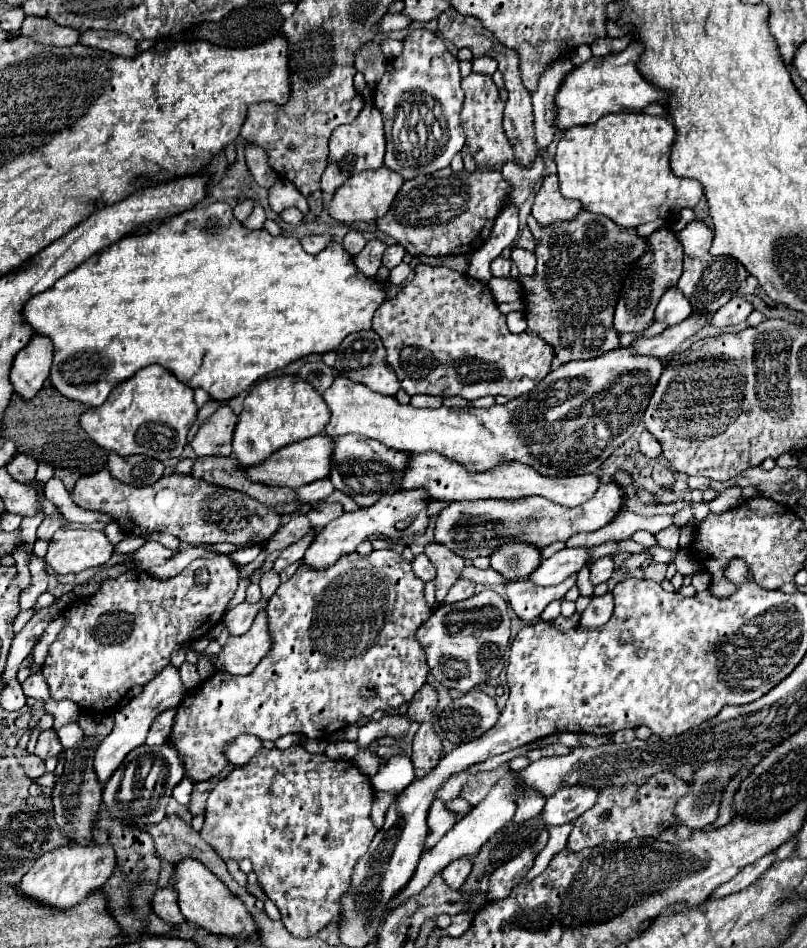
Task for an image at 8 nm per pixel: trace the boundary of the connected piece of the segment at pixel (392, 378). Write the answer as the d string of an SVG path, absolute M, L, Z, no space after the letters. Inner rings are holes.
M359 331L359 333L349 335L349 339L345 339L345 343L341 343L341 347L337 349L335 369L343 377L347 377L355 383L365 383L371 391L377 391L381 395L395 395L399 391L397 375L393 371L393 367L389 367L385 347L383 347L383 343L375 331L365 331L365 333Z

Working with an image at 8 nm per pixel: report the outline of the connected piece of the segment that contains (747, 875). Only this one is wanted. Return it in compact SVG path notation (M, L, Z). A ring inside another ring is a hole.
M769 853L769 855L761 857L761 859L757 859L755 863L743 867L731 881L727 881L725 885L721 885L711 897L713 897L713 899L715 899L715 897L725 897L725 895L731 895L731 893L737 893L737 891L749 887L763 871L767 871L767 869L773 865L775 859L777 859L775 853Z

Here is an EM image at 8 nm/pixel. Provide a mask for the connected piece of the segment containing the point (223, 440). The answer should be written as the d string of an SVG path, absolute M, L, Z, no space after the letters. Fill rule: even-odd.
M223 403L209 419L205 419L199 425L197 435L191 441L193 451L199 457L207 457L207 455L229 457L235 425L237 425L237 415L229 405Z

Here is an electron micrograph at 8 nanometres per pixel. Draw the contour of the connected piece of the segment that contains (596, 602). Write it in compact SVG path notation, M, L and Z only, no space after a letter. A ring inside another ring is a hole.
M611 591L601 595L601 597L593 597L589 607L581 613L581 621L579 627L591 629L591 627L601 627L603 623L609 621L609 617L613 615L613 595Z

